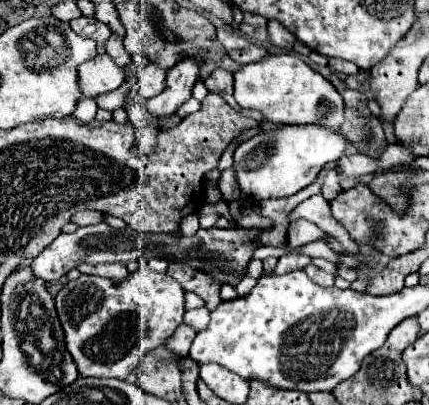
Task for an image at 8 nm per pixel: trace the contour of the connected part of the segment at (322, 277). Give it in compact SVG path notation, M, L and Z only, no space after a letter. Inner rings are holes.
M307 265L303 271L311 277L313 283L317 283L317 285L321 285L321 287L333 287L333 279L335 279L333 275L329 275L329 273L313 267L313 265Z

